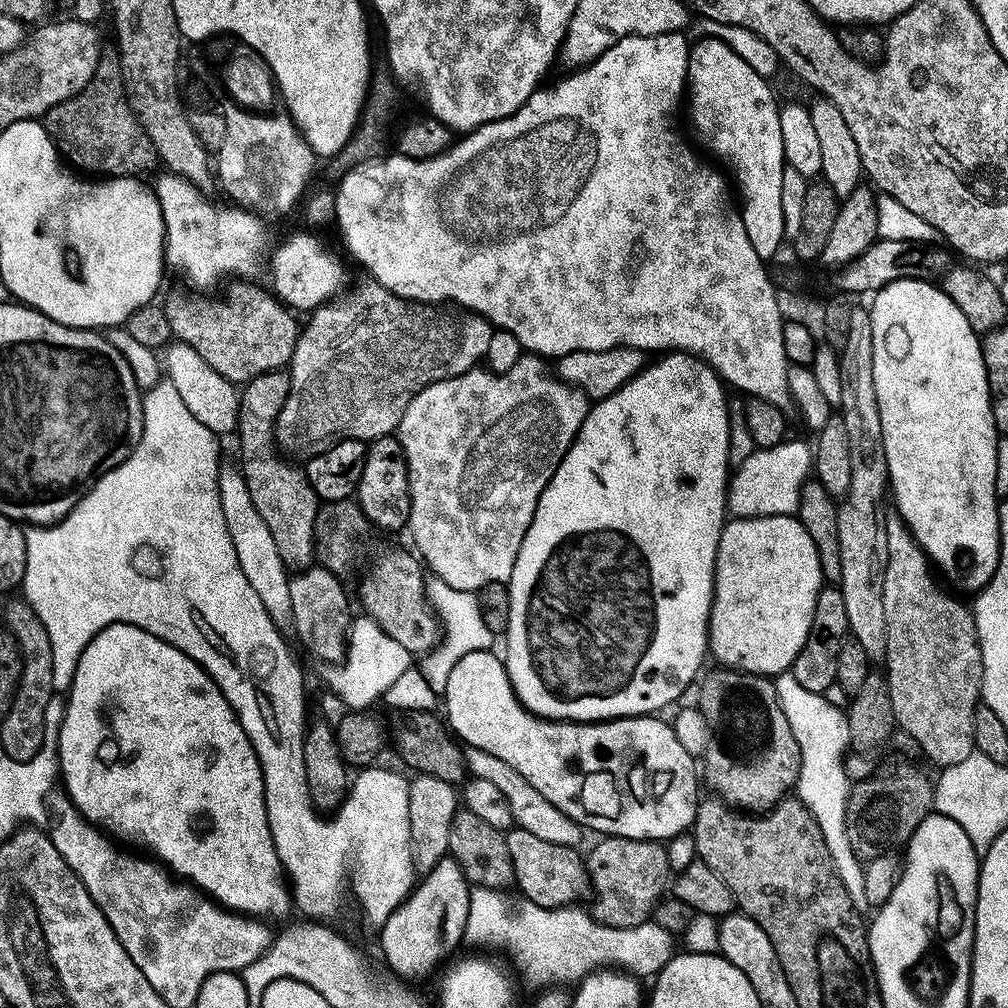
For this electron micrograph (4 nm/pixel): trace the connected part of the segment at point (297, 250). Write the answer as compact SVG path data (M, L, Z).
M296 232L286 237L273 250L272 261L268 264L268 276L272 279L271 291L293 310L315 310L329 303L345 291L344 283L348 280L343 262L334 253L327 252L320 245L319 238L308 232Z

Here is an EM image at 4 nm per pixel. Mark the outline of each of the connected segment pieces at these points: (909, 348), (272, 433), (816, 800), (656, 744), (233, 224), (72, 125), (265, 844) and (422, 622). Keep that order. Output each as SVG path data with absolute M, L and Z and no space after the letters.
M908 279L890 282L871 297L870 311L873 317L888 316L885 324L873 326L873 370L874 389L877 391L878 412L881 414L882 441L885 443L886 466L890 481L890 496L896 499L895 511L904 520L904 525L912 531L912 536L920 543L920 549L928 555L929 561L940 568L960 588L975 594L985 588L994 578L1000 561L1000 506L995 486L995 471L998 470L996 453L998 433L992 413L992 393L988 390L988 371L984 365L984 350L981 337L966 322L966 314L950 302L943 287L927 279Z
M287 371L263 372L249 380L240 392L240 409L236 432L240 436L240 460L244 481L249 487L255 509L266 522L279 557L289 570L306 569L317 559L316 515L322 503L310 486L307 475L295 468L278 451L276 423L278 414L292 389L292 378Z
M791 672L780 673L774 680L776 686L776 693L779 696L779 704L782 706L783 713L786 714L786 722L790 722L790 730L794 730L794 738L798 742L800 747L800 776L796 779L796 786L794 789L795 795L798 799L807 806L807 808L812 812L812 816L818 822L818 826L822 830L824 835L824 841L828 847L828 853L832 859L832 866L835 868L838 878L842 882L842 886L846 886L846 894L850 894L850 902L856 905L857 909L864 910L868 908L868 902L866 900L866 889L865 889L865 877L864 877L864 864L862 863L860 857L854 854L854 850L850 846L850 838L846 838L846 822L844 821L844 808L848 805L848 793L850 791L850 779L849 775L845 772L845 759L846 752L844 752L844 747L847 749L850 744L850 726L848 725L847 715L839 708L832 704L828 698L823 693L814 692L806 689L806 687L799 685L798 680L794 678Z
M495 651L475 652L466 654L466 658L458 658L458 663L454 670L450 670L450 678L446 682L446 690L442 694L442 708L448 711L446 723L453 733L467 747L486 750L486 754L494 754L494 758L502 758L502 762L510 762L542 798L547 798L549 802L554 802L562 814L566 814L579 824L581 829L588 830L593 828L594 831L600 832L604 836L624 836L627 840L654 840L657 842L667 842L675 838L680 832L687 832L696 822L696 806L698 795L696 796L696 780L698 784L698 764L690 754L686 754L682 742L674 734L671 723L667 719L656 720L655 715L647 716L625 716L618 720L601 720L599 722L569 722L567 720L546 720L542 716L535 716L529 712L516 696L516 691L512 689L512 683L508 677L508 669L504 667L504 661L499 655L495 656Z
M165 171L163 175L154 183L154 191L164 219L165 265L171 271L173 268L180 276L188 276L189 282L196 290L208 290L204 288L214 287L219 280L224 280L227 276L240 276L236 278L244 282L255 281L255 276L263 270L264 263L268 260L268 228L264 225L267 223L256 213L247 212L242 207L219 208L218 205L211 204L212 200L185 177L170 171Z
M101 51L100 64L92 83L83 92L76 93L69 100L64 100L45 112L42 123L48 136L56 143L57 152L73 169L85 168L88 171L85 173L99 174L104 178L139 177L144 174L140 172L148 172L158 164L150 135L146 134L129 104L122 83L119 51Z
M111 624L109 628L103 628L86 646L72 675L72 687L67 691L66 699L68 705L64 708L64 721L60 724L60 732L58 731L58 776L61 781L64 779L62 788L68 799L89 824L107 830L113 837L121 836L124 840L133 840L134 843L149 848L153 852L149 853L165 869L171 870L177 877L183 878L217 904L233 912L264 918L267 917L267 912L272 916L284 916L291 910L292 904L294 908L294 900L286 883L286 873L280 867L280 859L270 834L264 801L264 779L260 763L254 754L254 746L246 730L242 730L236 712L221 694L220 687L199 664L195 664L182 650L170 646L138 626Z
M392 550L385 554L384 560L378 560L373 564L368 574L368 580L360 586L360 602L363 608L361 611L377 622L390 638L406 648L412 656L424 656L440 643L442 629L425 594L427 580L425 567L415 553L409 552Z

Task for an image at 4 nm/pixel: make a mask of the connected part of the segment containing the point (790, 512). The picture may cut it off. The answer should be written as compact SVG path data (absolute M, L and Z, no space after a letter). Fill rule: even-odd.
M785 439L773 448L757 448L746 462L735 465L728 482L727 511L733 517L741 516L796 516L800 511L800 491L808 483L813 471L813 449L800 440Z

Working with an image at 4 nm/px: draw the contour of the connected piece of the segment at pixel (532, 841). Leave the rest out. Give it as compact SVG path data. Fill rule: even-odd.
M513 827L506 836L508 849L510 850L510 862L514 866L515 887L520 888L519 895L525 900L534 902L543 908L566 908L580 902L584 895L590 892L590 881L588 879L588 866L583 855L570 846L554 846L554 842L546 842L543 838L537 838L530 834L530 830L522 830Z

